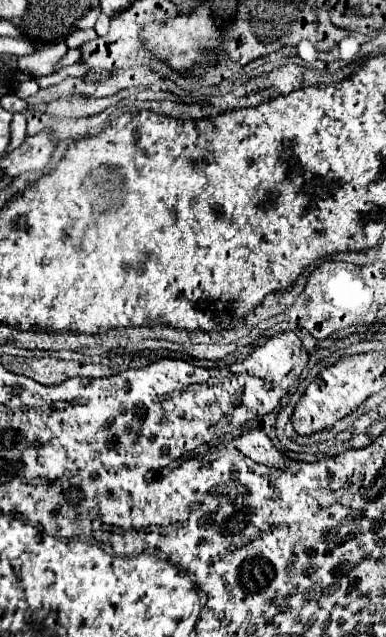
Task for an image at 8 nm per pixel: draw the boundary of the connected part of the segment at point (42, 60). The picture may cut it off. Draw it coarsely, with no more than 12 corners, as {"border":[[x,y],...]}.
{"border":[[65,43],[45,45],[17,59],[29,75],[51,75],[67,53]]}

